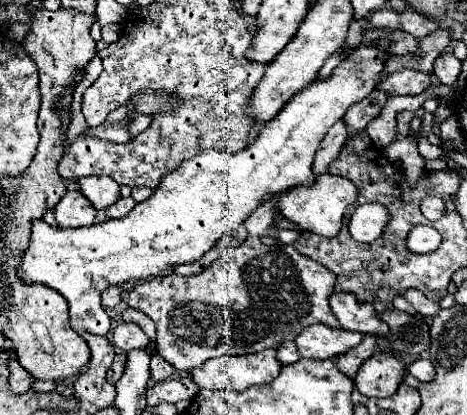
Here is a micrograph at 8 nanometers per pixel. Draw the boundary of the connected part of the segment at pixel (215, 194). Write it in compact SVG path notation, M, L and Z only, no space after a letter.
M375 43L375 47L361 45L353 49L349 57L339 67L335 67L327 79L313 81L303 91L295 93L291 101L281 109L281 113L261 129L257 141L249 149L231 155L211 149L187 159L175 171L169 171L161 179L153 195L143 203L137 203L133 211L123 219L109 219L105 223L81 229L61 229L51 227L45 221L33 221L31 243L23 255L19 269L21 279L25 283L43 283L61 293L71 307L73 331L77 331L79 335L83 331L93 335L107 335L111 319L101 307L101 293L107 287L131 279L147 279L163 273L169 267L197 261L225 233L233 233L259 205L279 193L287 193L291 187L303 187L315 181L311 167L321 139L339 119L343 119L345 111L351 105L365 99L383 79L383 63L389 59L389 51L383 51L383 47L387 47L387 43Z

